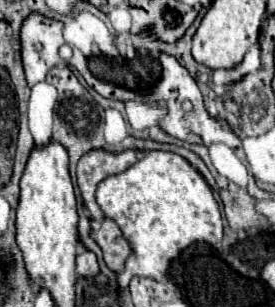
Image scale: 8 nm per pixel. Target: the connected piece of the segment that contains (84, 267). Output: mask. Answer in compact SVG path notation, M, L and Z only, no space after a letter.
M85 249L83 253L77 255L77 275L81 275L81 277L93 277L93 275L97 275L97 271L99 271L99 267L97 267L95 253L91 253L91 251Z

